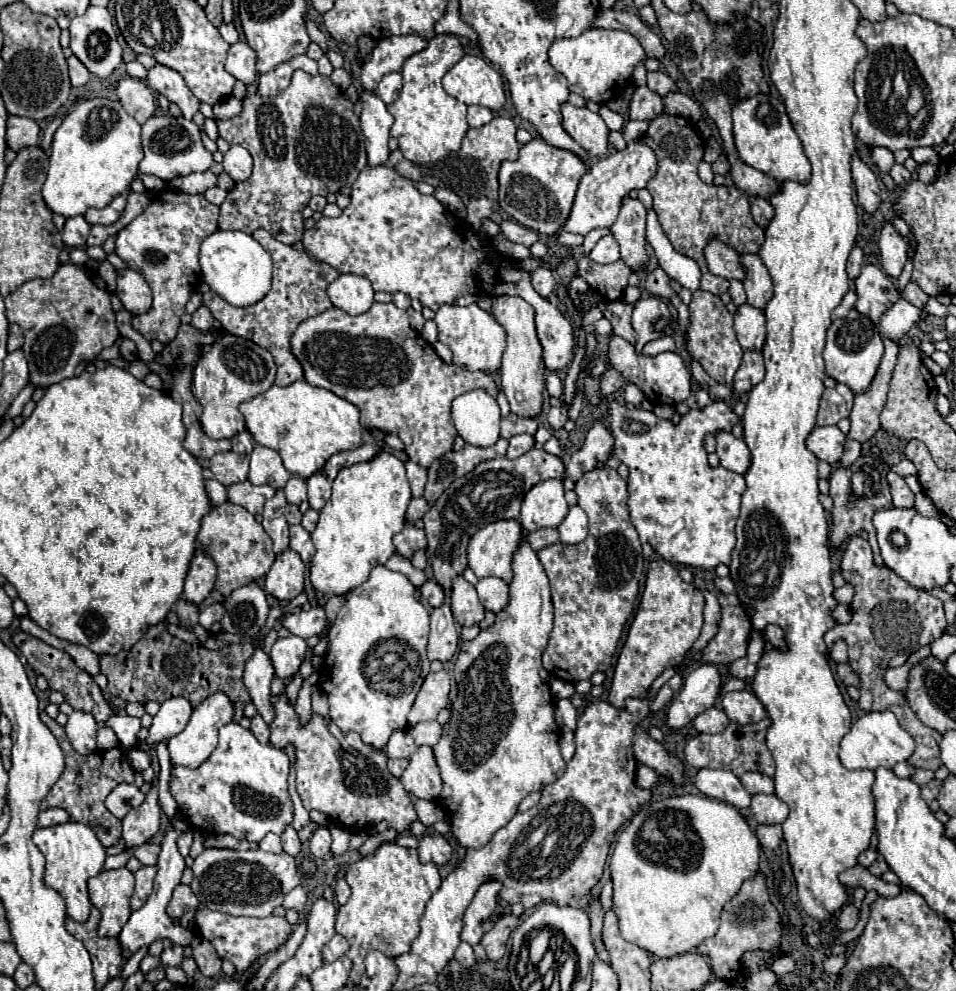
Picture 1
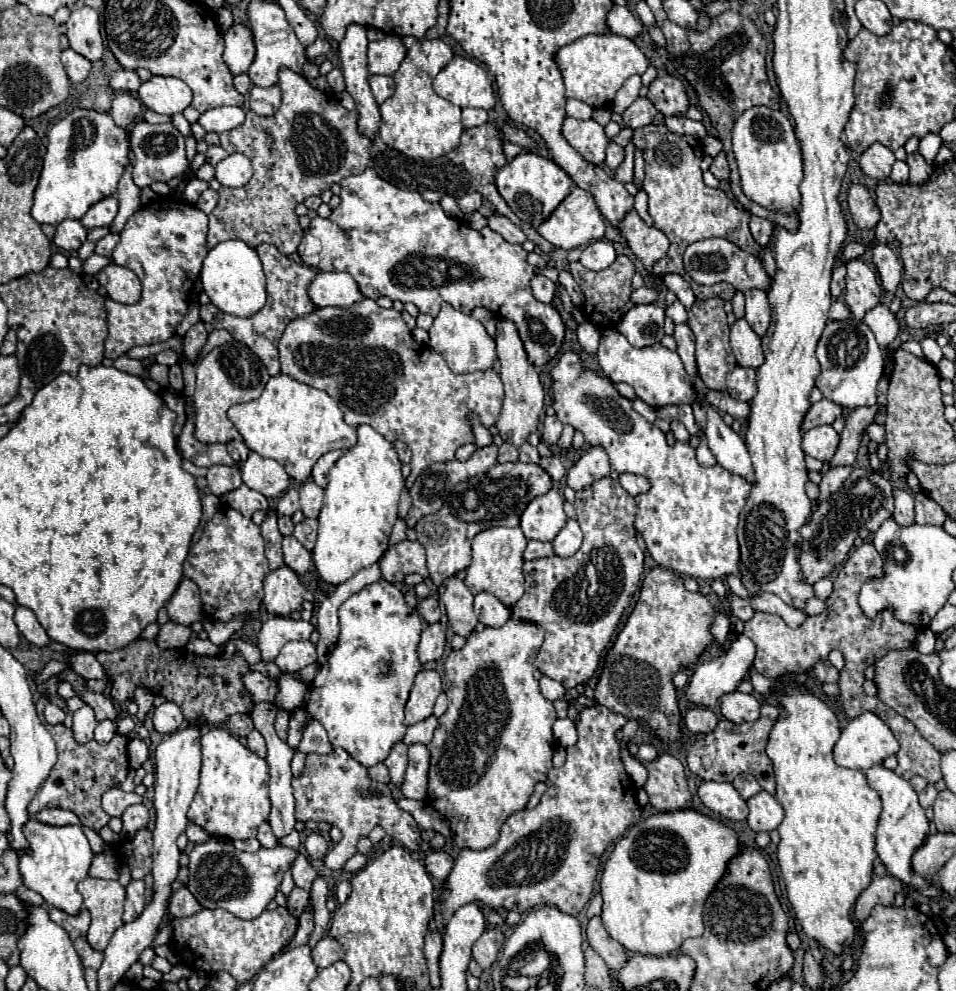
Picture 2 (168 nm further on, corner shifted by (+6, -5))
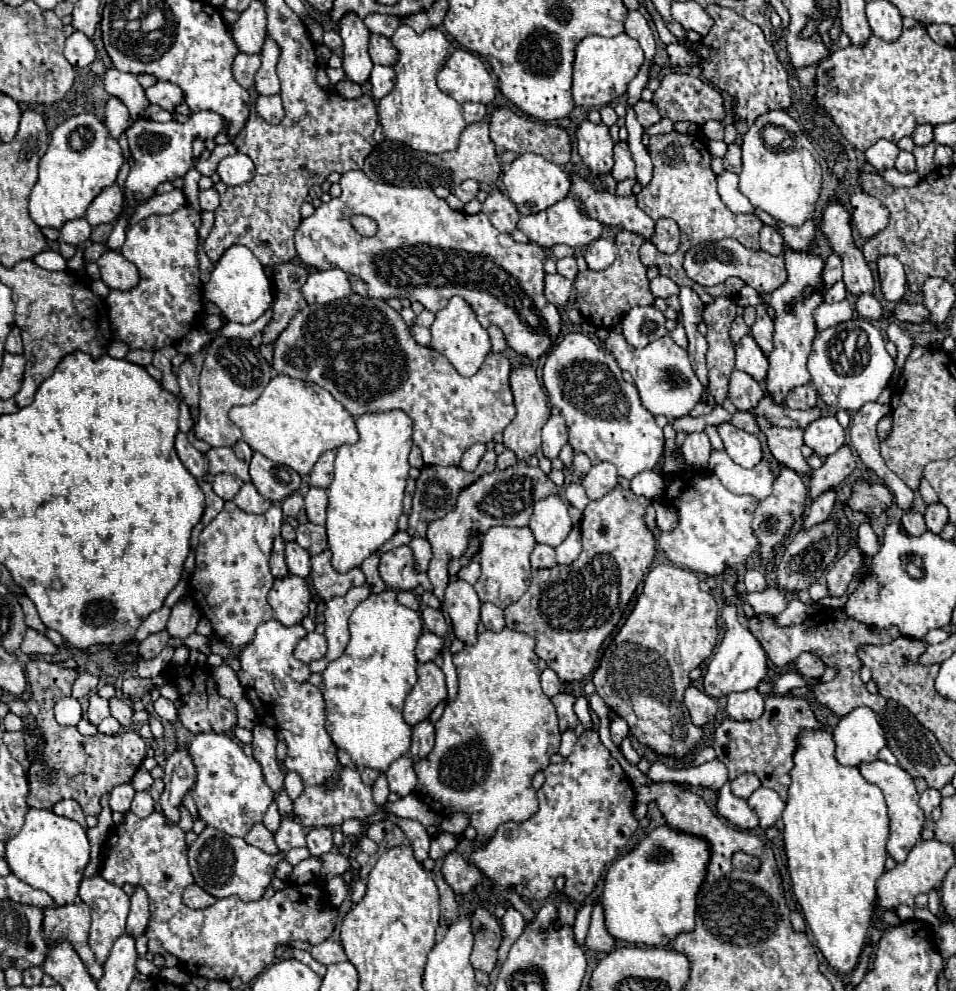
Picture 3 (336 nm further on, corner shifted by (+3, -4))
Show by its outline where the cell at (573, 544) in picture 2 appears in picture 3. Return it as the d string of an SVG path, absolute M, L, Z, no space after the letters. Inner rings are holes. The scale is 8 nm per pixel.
M572 527L568 537L556 547L556 561L562 565L570 565L582 551L582 539L580 539L580 529Z

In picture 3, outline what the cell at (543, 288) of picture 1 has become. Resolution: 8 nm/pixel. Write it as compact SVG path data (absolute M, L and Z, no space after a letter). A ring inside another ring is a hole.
M558 273L544 277L544 295L556 307L566 305L566 301L570 299L570 293L572 293L572 281L568 281L566 277Z

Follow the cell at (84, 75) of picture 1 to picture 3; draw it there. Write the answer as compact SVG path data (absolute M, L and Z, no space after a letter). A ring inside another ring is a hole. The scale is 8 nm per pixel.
M74 31L74 33L66 39L64 57L68 59L70 65L84 69L84 67L88 67L88 65L96 59L94 43L90 43L90 39L86 39L86 35L82 35L80 31Z

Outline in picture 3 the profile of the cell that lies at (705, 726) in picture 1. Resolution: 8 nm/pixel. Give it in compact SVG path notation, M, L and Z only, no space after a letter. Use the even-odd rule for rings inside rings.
M696 687L686 689L684 703L686 703L686 707L690 711L690 719L696 727L704 727L708 721L712 721L716 717L716 711L718 711L716 701Z

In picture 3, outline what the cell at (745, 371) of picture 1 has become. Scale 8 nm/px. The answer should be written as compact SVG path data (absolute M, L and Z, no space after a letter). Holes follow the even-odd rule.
M734 369L732 377L730 377L728 397L738 411L748 411L748 409L754 409L758 405L758 401L764 397L764 389L748 373Z

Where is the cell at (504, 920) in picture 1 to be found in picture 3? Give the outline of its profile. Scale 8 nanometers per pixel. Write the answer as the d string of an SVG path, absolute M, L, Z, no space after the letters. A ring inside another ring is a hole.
M476 909L472 915L472 929L474 929L474 951L472 951L472 965L484 973L492 973L496 965L498 947L502 943L502 927L494 915L486 909Z

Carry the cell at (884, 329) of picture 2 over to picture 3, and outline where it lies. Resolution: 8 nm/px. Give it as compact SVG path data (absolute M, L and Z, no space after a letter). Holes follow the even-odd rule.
M862 295L862 297L856 301L856 311L858 311L862 317L870 319L870 321L878 321L878 319L884 317L884 311L882 311L880 301L878 301L876 297L872 297L872 295Z

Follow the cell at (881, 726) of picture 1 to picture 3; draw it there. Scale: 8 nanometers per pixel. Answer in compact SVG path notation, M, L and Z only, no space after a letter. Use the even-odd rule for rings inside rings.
M858 707L840 719L834 741L838 763L858 767L878 757L878 751L886 747L886 733L870 707Z

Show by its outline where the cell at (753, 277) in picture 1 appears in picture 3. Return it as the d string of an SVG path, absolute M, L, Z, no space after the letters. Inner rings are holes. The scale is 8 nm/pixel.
M764 303L756 305L756 323L750 327L752 337L760 345L760 349L768 355L772 351L772 335L774 335L774 323L768 315L768 307Z

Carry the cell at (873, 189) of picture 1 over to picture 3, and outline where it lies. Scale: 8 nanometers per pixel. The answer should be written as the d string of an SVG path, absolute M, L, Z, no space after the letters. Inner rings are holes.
M860 191L850 197L850 205L854 225L864 239L876 235L888 225L888 211L876 197Z

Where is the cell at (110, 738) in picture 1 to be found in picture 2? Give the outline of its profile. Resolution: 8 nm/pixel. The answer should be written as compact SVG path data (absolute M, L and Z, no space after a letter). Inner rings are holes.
M103 720L103 722L97 724L97 728L95 728L95 740L99 744L109 742L113 736L115 736L115 722L113 720Z

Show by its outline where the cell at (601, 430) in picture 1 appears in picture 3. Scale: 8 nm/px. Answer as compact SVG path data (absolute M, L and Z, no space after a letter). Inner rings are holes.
M600 461L592 465L592 469L582 477L582 487L586 489L586 495L590 499L600 499L608 491L612 491L616 483L618 483L616 467L608 461Z

